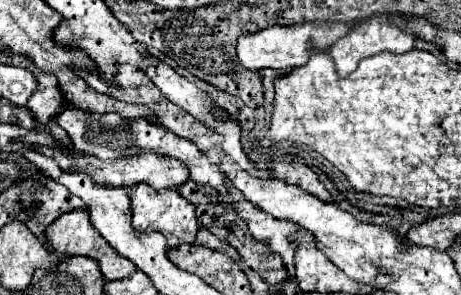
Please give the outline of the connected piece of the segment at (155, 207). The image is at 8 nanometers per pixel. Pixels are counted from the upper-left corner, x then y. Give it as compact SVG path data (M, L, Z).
M137 184L131 188L131 214L133 214L133 226L137 230L157 230L167 238L169 246L179 246L183 242L195 242L199 224L195 216L195 206L187 202L177 190L163 190L155 192L153 188L147 188L147 184Z

